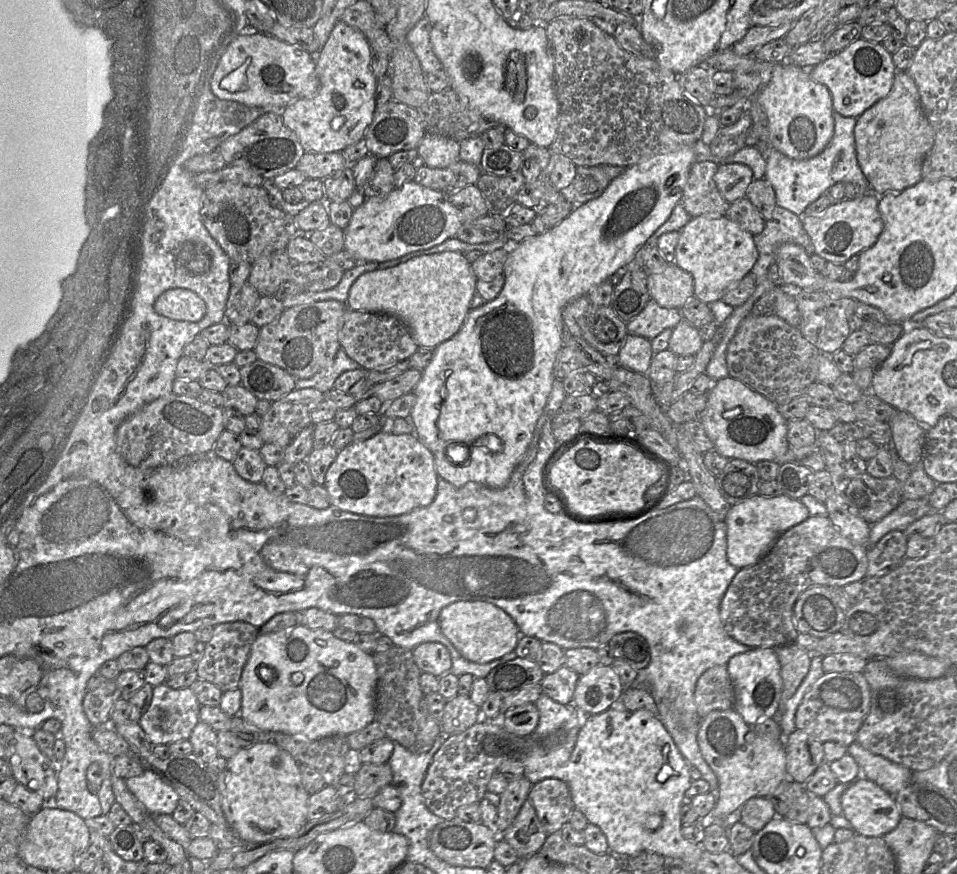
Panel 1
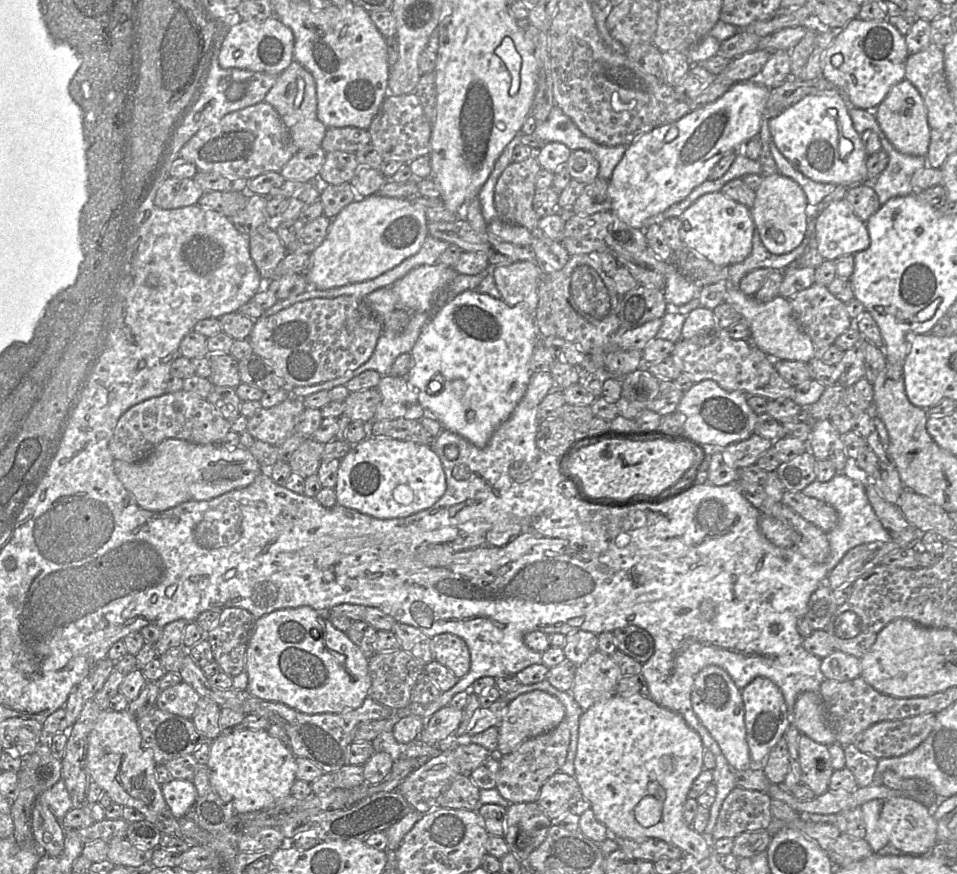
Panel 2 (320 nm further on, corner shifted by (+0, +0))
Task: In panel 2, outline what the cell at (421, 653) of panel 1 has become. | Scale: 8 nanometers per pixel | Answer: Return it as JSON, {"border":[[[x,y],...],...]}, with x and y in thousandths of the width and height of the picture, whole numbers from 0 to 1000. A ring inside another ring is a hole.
{"border":[[[462,724],[450,730],[452,755],[465,761],[481,777],[490,769],[491,745],[487,735],[472,724]]]}

